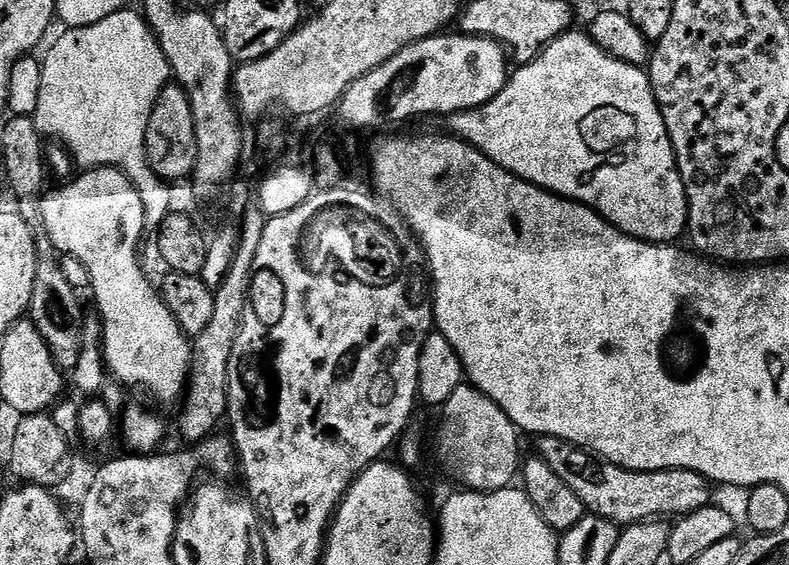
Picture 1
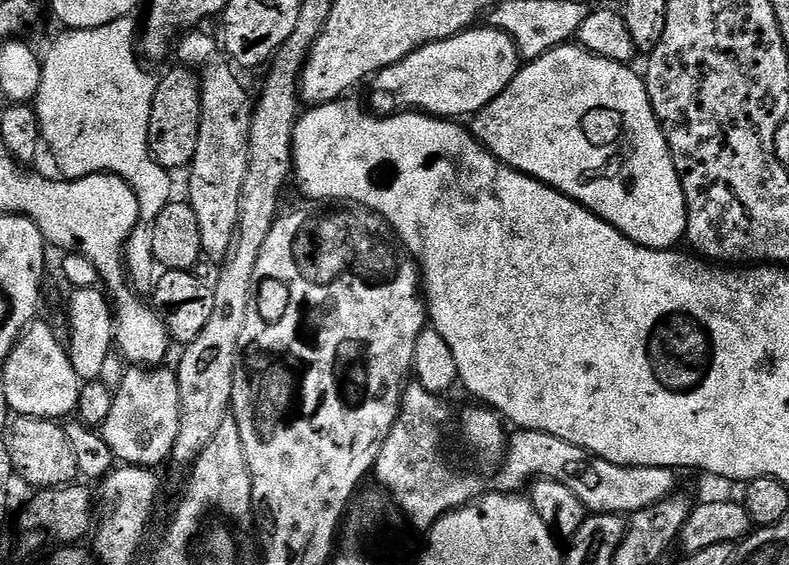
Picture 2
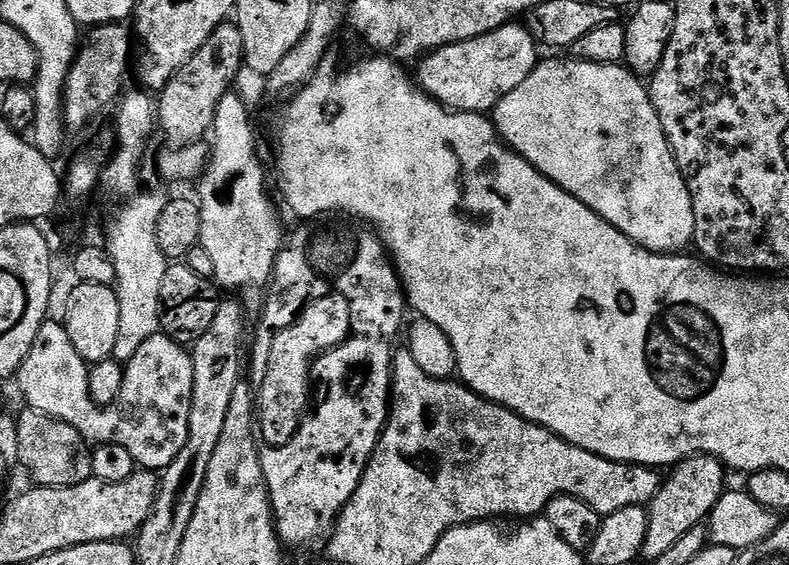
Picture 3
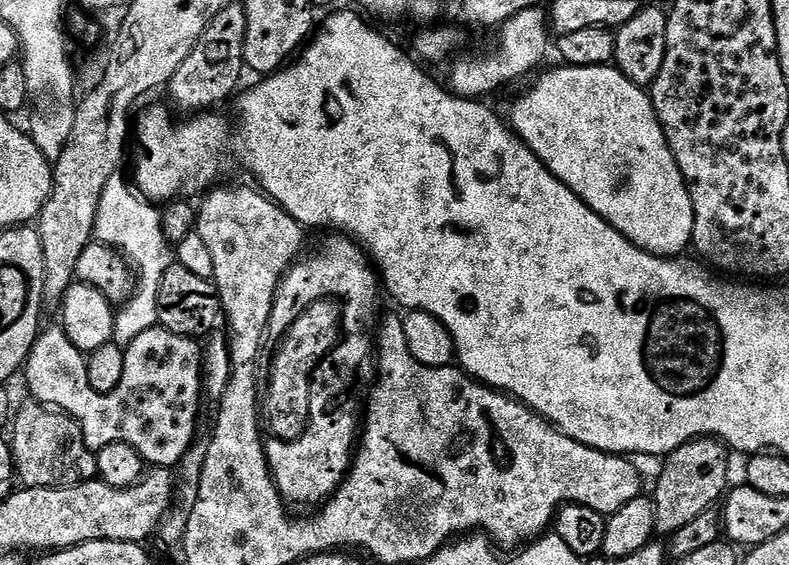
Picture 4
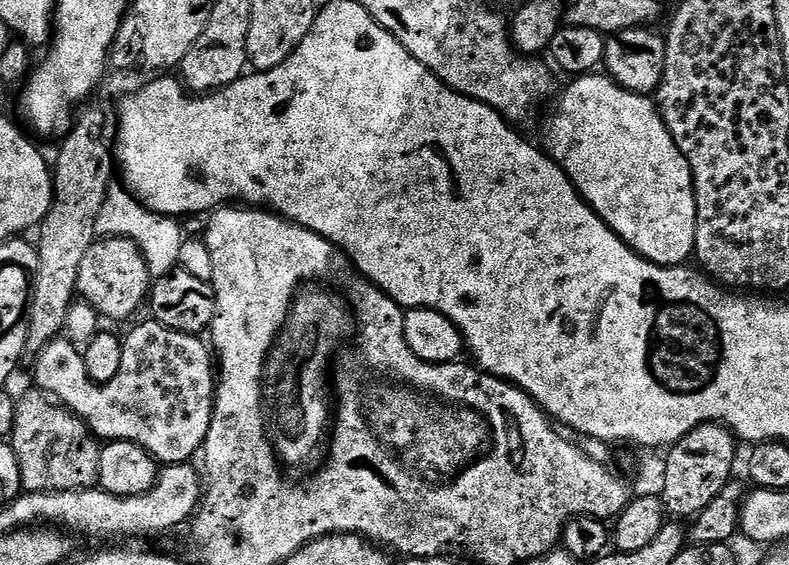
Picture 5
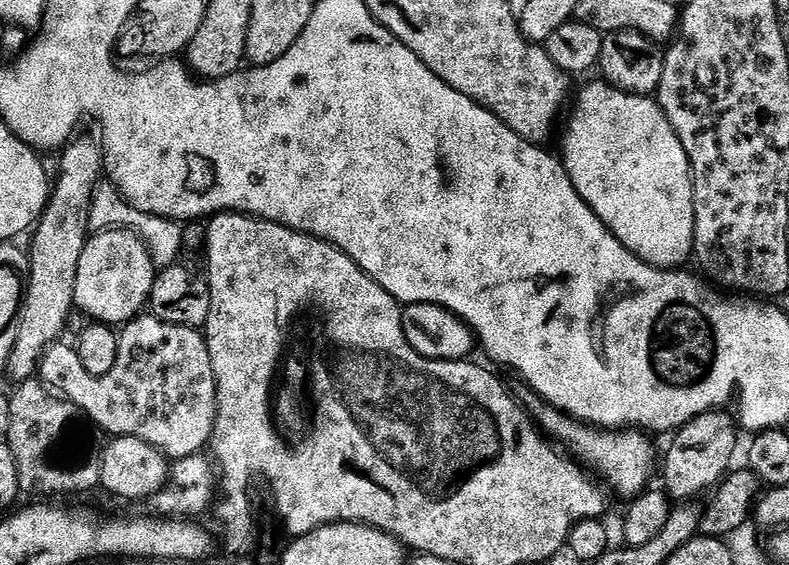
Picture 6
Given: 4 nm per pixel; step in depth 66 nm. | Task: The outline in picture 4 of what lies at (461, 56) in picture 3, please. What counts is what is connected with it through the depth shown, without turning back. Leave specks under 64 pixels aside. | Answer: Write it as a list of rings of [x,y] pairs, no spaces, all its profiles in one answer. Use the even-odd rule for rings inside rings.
[[[543,7],[527,8],[514,14],[499,29],[500,41],[496,49],[484,56],[464,56],[452,68],[451,91],[465,98],[488,98],[491,92],[499,90],[503,84],[527,74],[531,68],[539,69],[548,48],[550,52],[550,21]]]

